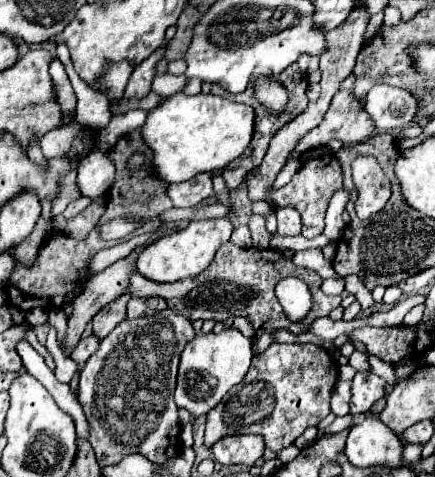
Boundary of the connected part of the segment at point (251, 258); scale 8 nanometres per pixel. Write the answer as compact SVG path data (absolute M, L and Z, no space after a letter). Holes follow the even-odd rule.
M232 241L224 243L214 261L208 265L208 269L192 279L182 279L176 283L156 283L156 281L148 281L146 277L142 277L140 273L134 271L130 275L130 285L126 287L126 293L130 293L132 297L162 297L170 309L174 309L176 313L182 313L184 317L188 317L190 321L196 319L214 319L214 321L222 321L228 317L246 317L254 329L252 335L252 351L258 355L262 351L266 351L274 339L274 331L278 329L286 329L294 335L300 335L308 329L312 321L324 315L330 315L330 311L334 307L340 305L342 297L328 297L322 293L320 289L322 279L320 275L316 275L316 271L304 269L304 267L296 267L292 263L292 259L286 259L282 251L276 249L242 249L236 247ZM284 277L300 277L308 283L312 299L314 299L314 307L310 311L310 315L300 323L290 323L274 295L274 287L280 279Z

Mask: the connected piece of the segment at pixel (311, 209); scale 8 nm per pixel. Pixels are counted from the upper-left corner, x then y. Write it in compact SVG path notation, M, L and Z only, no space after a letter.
M324 153L316 159L308 159L302 163L298 173L290 179L290 183L282 189L274 189L274 201L278 207L294 207L302 215L302 235L312 239L324 231L324 215L328 209L330 195L342 187L342 169L334 153Z

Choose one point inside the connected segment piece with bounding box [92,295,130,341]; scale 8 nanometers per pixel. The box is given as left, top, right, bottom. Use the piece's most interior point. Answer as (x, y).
(111, 315)

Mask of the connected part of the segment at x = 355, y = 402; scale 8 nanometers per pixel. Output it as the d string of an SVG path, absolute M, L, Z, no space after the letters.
M356 373L352 379L352 399L350 399L350 411L356 413L368 413L372 405L384 397L384 379L380 379L374 373Z

